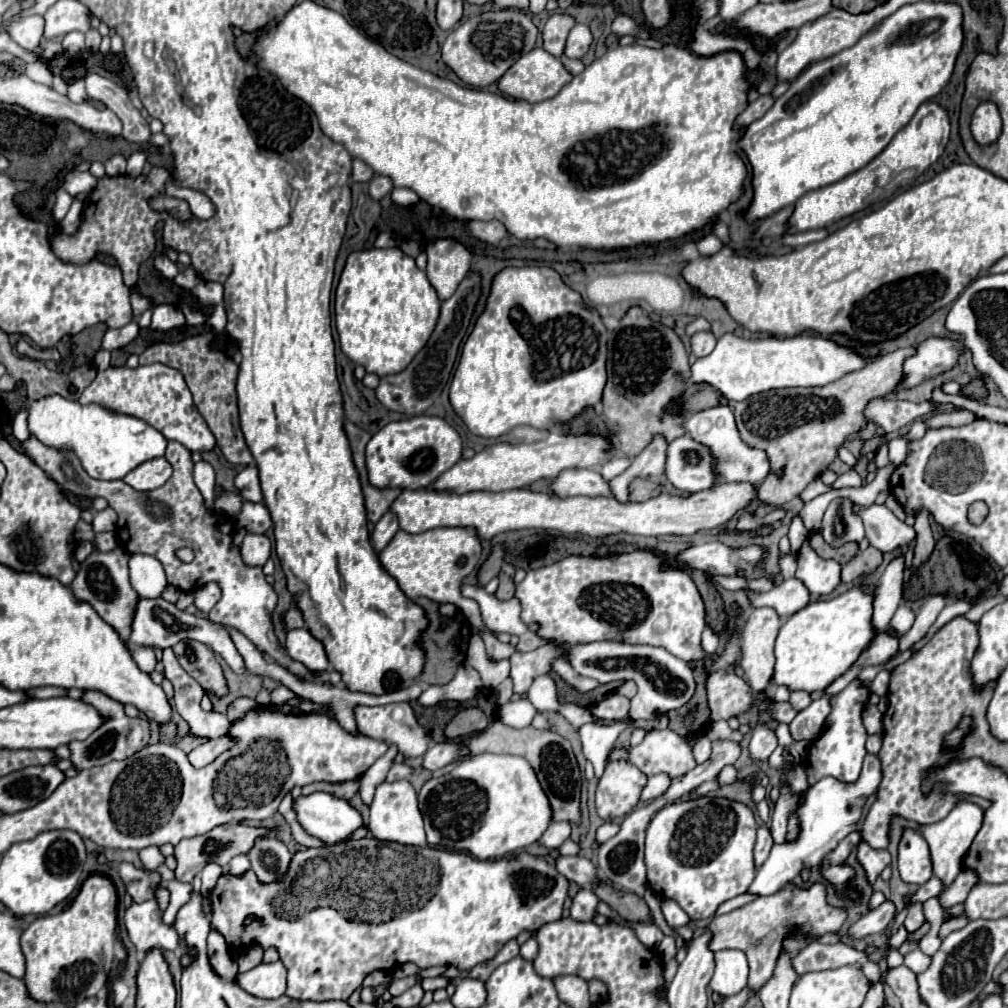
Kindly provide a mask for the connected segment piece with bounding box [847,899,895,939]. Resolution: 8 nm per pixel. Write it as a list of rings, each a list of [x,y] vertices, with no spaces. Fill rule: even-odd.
[[[885,901],[883,905],[879,905],[877,909],[873,909],[871,913],[863,915],[849,931],[847,935],[849,937],[855,937],[855,939],[861,939],[861,937],[867,937],[867,935],[873,935],[873,933],[881,933],[895,917],[895,903],[893,901]]]

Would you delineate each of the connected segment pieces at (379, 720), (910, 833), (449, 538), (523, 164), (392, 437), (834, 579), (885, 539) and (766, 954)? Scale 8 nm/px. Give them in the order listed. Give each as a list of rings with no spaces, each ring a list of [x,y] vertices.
[[[393,703],[393,705],[381,705],[381,707],[363,707],[363,705],[357,705],[355,707],[355,719],[357,719],[357,727],[359,727],[359,731],[363,735],[387,741],[389,745],[397,745],[397,749],[407,759],[423,757],[423,753],[427,753],[427,749],[429,749],[429,745],[433,741],[431,733],[423,725],[417,723],[409,703]]]
[[[903,829],[899,841],[899,873],[905,883],[923,885],[933,875],[929,845],[923,841],[923,835],[915,829]]]
[[[439,527],[431,529],[419,535],[411,535],[405,531],[397,531],[397,535],[389,541],[389,545],[379,551],[379,561],[385,567],[385,571],[397,579],[401,591],[409,599],[427,597],[437,603],[453,603],[459,609],[465,611],[465,617],[469,617],[471,625],[477,629],[479,637],[483,639],[487,653],[491,659],[505,659],[511,657],[515,647],[501,643],[493,631],[489,631],[481,619],[479,605],[473,599],[465,599],[459,591],[461,581],[475,569],[477,561],[481,557],[481,541],[477,539],[473,529],[461,529],[461,527]]]
[[[303,1],[295,5],[285,19],[273,27],[267,35],[263,35],[255,53],[259,55],[259,67],[271,71],[279,77],[283,87],[303,99],[317,117],[321,117],[321,129],[327,137],[337,143],[343,143],[351,157],[365,161],[375,173],[387,175],[393,179],[395,187],[413,189],[423,201],[441,211],[457,217],[457,219],[477,219],[477,221],[501,221],[507,231],[517,239],[537,239],[543,237],[557,247],[589,247],[589,249],[623,249],[637,245],[651,245],[681,239],[693,231],[703,229],[707,223],[713,223],[727,207],[743,195],[743,183],[747,179],[747,165],[741,155],[733,149],[737,145],[737,129],[735,117],[743,113],[749,105],[747,97],[751,91],[747,79],[747,67],[737,51],[717,53],[713,57],[699,57],[693,51],[679,45],[663,45],[659,49],[651,49],[645,45],[627,45],[627,47],[611,47],[603,57],[595,59],[585,67],[583,73],[575,75],[569,85],[565,85],[553,99],[541,103],[527,103],[509,99],[489,91],[477,91],[459,87],[449,79],[441,79],[429,71],[409,65],[407,61],[397,59],[389,51],[385,51],[379,43],[369,41],[361,35],[353,25],[345,21],[343,15],[325,9],[313,1]]]
[[[417,415],[405,421],[385,425],[367,443],[367,471],[373,487],[403,487],[423,489],[429,487],[441,473],[451,469],[463,451],[459,433],[441,417]]]
[[[807,543],[797,553],[797,579],[801,579],[813,595],[829,595],[841,583],[841,565],[821,559]]]
[[[885,505],[857,507],[855,511],[861,515],[865,525],[865,537],[873,547],[883,553],[901,553],[915,541],[915,529],[907,523],[899,521]]]
[[[817,881],[811,883],[807,889],[801,889],[795,883],[787,883],[779,893],[757,897],[755,901],[727,913],[717,915],[709,921],[707,927],[699,927],[693,931],[693,939],[699,937],[699,933],[705,933],[711,929],[711,951],[721,949],[741,949],[749,959],[749,987],[761,989],[763,983],[769,980],[771,973],[775,971],[775,961],[779,959],[779,953],[783,949],[783,937],[787,933],[811,933],[811,937],[819,939],[827,933],[841,931],[845,919],[846,909],[838,909],[827,905],[827,883]]]

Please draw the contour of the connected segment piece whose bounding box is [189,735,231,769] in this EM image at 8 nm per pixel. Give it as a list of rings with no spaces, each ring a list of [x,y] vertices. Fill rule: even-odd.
[[[225,735],[219,739],[209,739],[189,753],[189,761],[191,761],[191,765],[195,765],[195,769],[201,769],[201,767],[209,765],[211,761],[215,761],[215,757],[221,755],[229,747],[231,747],[231,741]]]

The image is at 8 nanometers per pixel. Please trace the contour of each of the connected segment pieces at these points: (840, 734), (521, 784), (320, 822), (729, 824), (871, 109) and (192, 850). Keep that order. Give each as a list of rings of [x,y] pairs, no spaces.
[[[855,679],[831,701],[831,713],[825,721],[827,729],[823,731],[823,735],[817,741],[813,741],[807,761],[805,761],[809,785],[813,785],[815,781],[829,777],[829,775],[835,779],[841,779],[841,781],[849,781],[849,783],[859,777],[863,757],[867,755],[867,751],[865,751],[867,731],[863,727],[861,717],[863,717],[865,705],[869,701],[869,695],[871,695],[871,689],[865,687],[859,679]]]
[[[481,753],[469,761],[461,761],[451,773],[429,779],[419,791],[419,809],[425,819],[427,843],[431,847],[447,847],[469,853],[477,859],[501,859],[507,853],[525,849],[539,841],[551,825],[551,803],[543,793],[529,761],[515,755]]]
[[[313,793],[295,801],[295,811],[303,829],[325,841],[327,845],[349,839],[349,835],[363,825],[359,811],[343,799],[329,793]]]
[[[699,797],[665,805],[661,811],[657,811],[657,815],[651,819],[647,827],[645,865],[649,887],[659,897],[677,901],[691,919],[711,919],[719,903],[737,897],[749,889],[755,877],[755,833],[755,815],[745,803],[719,797]]]
[[[917,1],[917,3],[909,3],[903,5],[901,9],[897,9],[893,15],[889,15],[877,29],[873,29],[871,33],[863,35],[853,47],[839,51],[833,57],[815,61],[801,77],[797,77],[789,91],[785,95],[781,95],[775,105],[757,121],[753,121],[745,135],[739,139],[739,145],[743,147],[743,151],[747,153],[751,165],[753,165],[753,203],[749,207],[749,211],[745,213],[747,219],[765,219],[773,213],[777,213],[779,209],[793,205],[801,195],[805,195],[807,191],[819,189],[823,185],[831,185],[835,181],[841,181],[843,177],[847,177],[847,173],[855,173],[855,169],[863,169],[863,165],[867,165],[867,161],[875,159],[891,141],[891,137],[895,137],[895,133],[899,133],[899,129],[903,129],[903,125],[907,125],[907,121],[911,121],[911,117],[915,115],[915,111],[919,109],[919,105],[923,101],[929,101],[931,97],[939,95],[943,91],[943,87],[949,83],[953,69],[955,69],[955,61],[959,57],[959,51],[963,47],[963,9],[959,9],[959,5],[955,3],[947,3],[947,1]]]
[[[219,825],[213,831],[199,835],[199,837],[191,837],[191,839],[183,839],[175,845],[175,857],[177,857],[177,869],[175,869],[175,877],[179,881],[189,883],[207,863],[217,863],[221,867],[225,867],[235,855],[247,853],[247,849],[251,849],[251,845],[255,845],[257,837],[269,837],[273,835],[269,829],[265,827],[251,827],[251,825]]]

